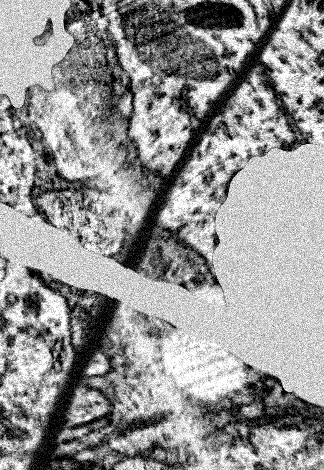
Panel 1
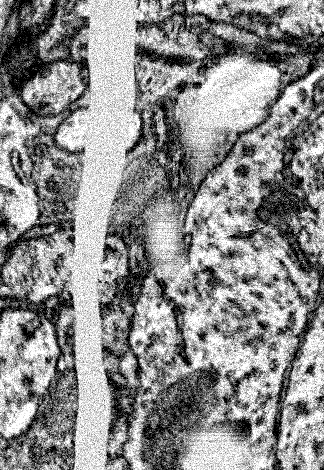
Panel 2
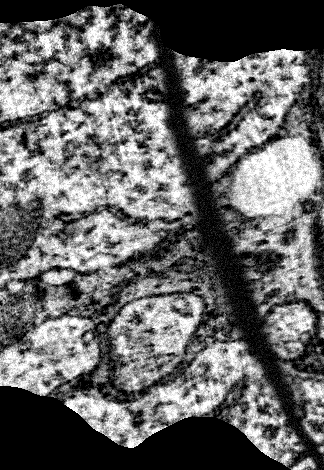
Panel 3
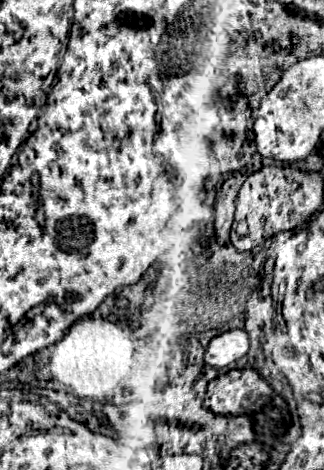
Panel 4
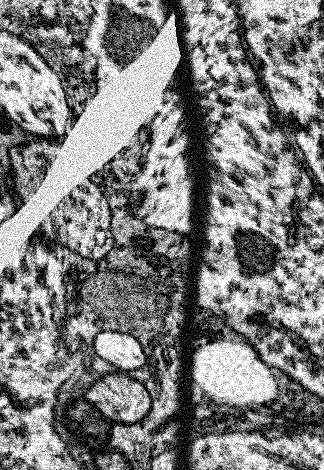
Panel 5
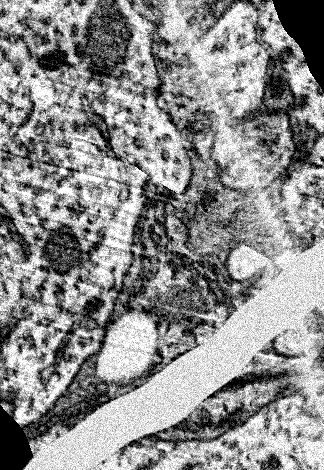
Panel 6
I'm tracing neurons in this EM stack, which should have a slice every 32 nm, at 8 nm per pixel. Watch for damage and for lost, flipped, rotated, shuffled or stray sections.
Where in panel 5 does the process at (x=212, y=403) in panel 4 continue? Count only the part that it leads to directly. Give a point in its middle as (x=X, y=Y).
(x=124, y=400)

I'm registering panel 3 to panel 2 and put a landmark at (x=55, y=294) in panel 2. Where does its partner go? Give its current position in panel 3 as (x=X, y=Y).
(x=124, y=308)

